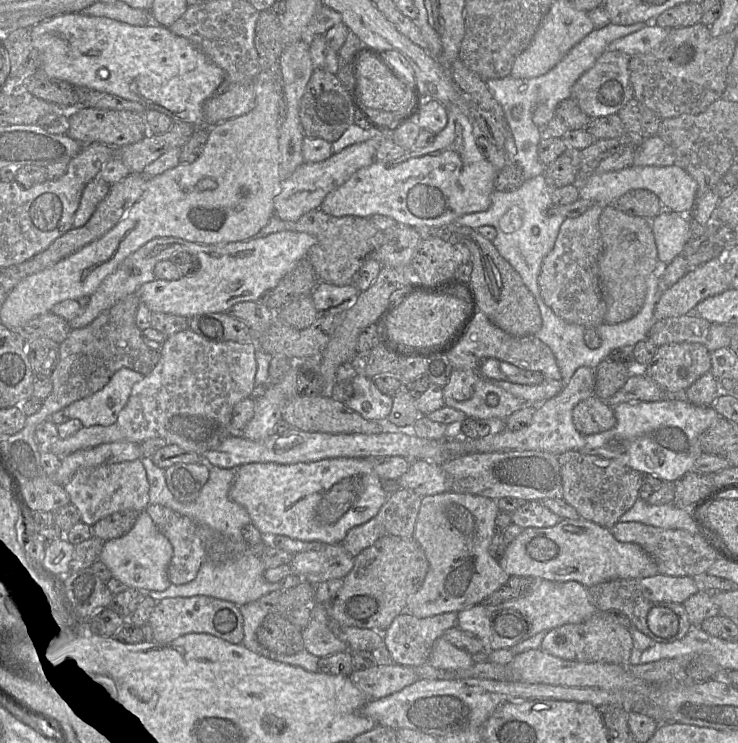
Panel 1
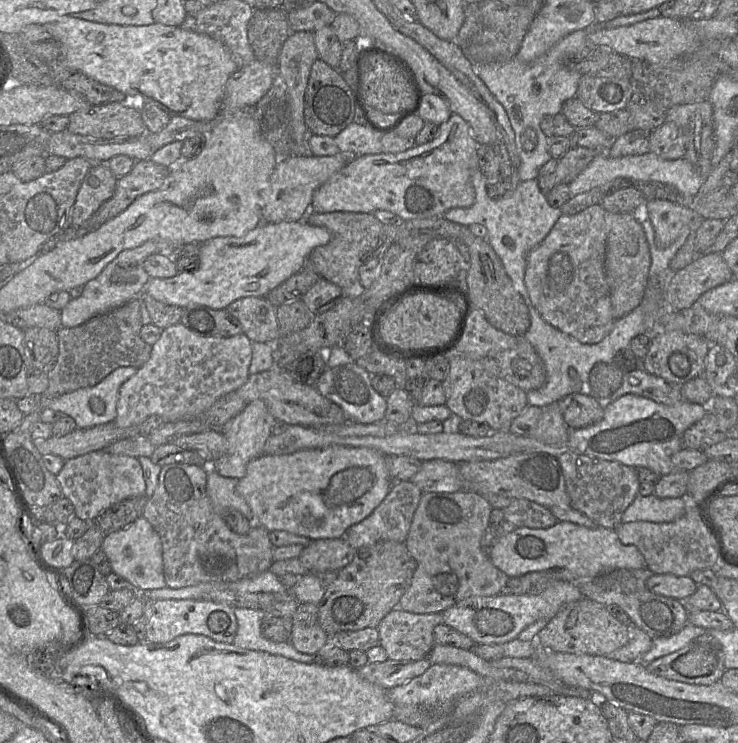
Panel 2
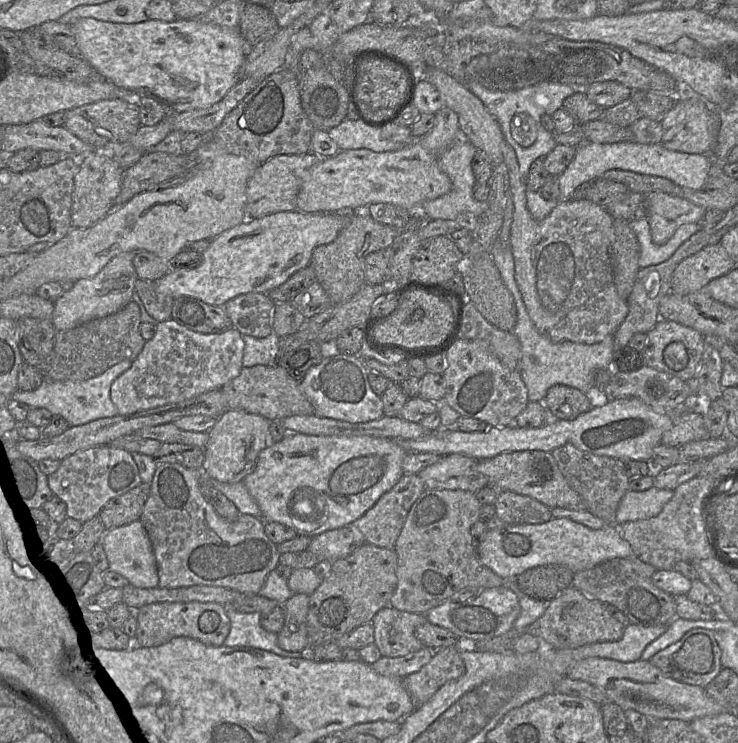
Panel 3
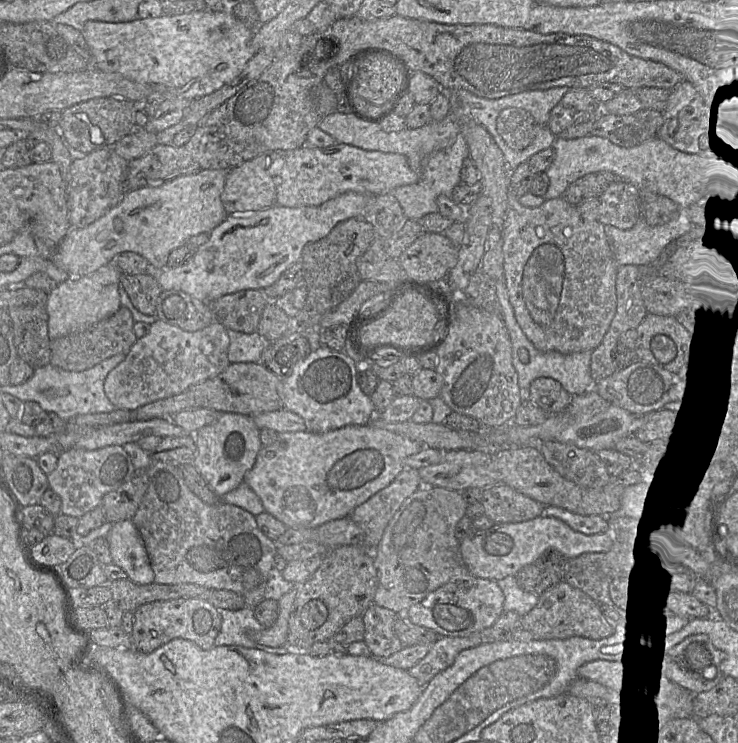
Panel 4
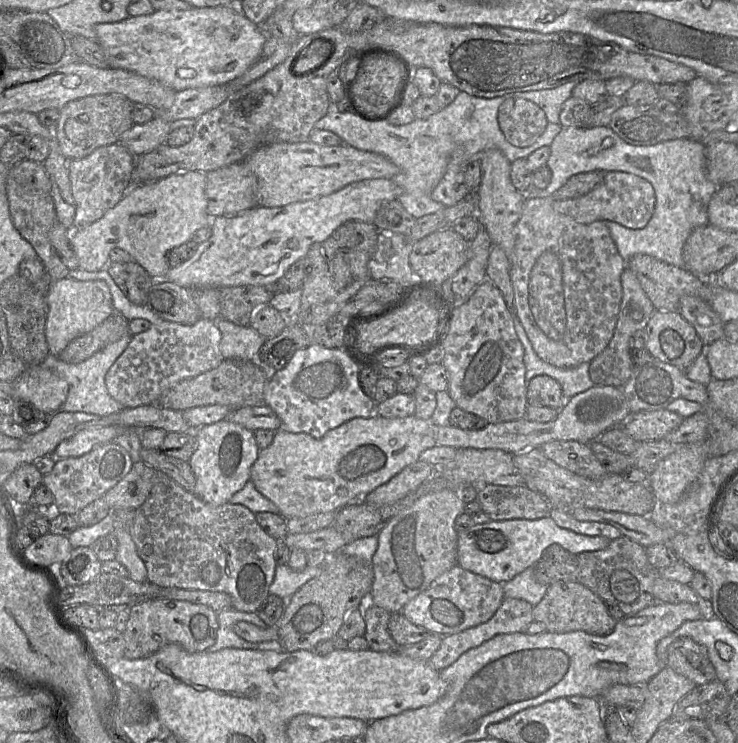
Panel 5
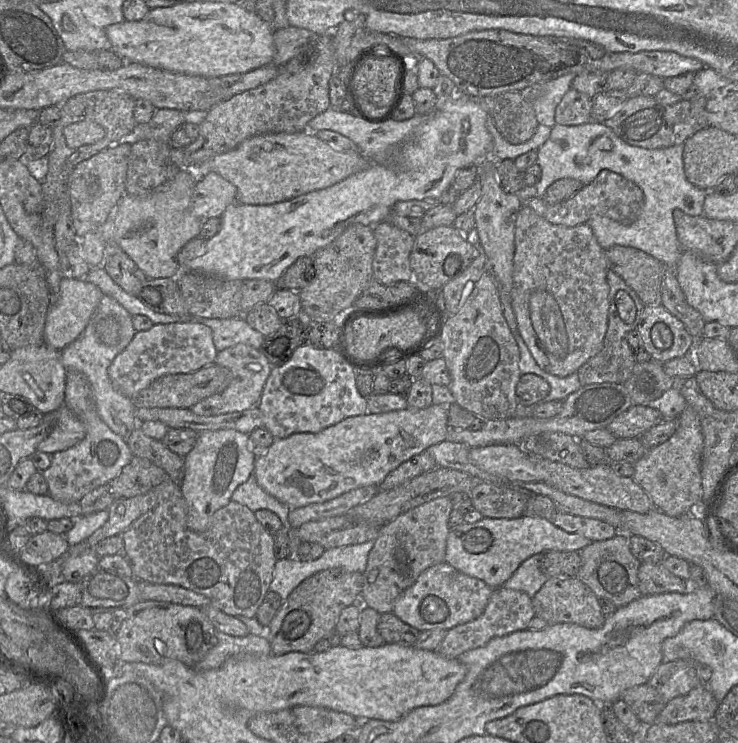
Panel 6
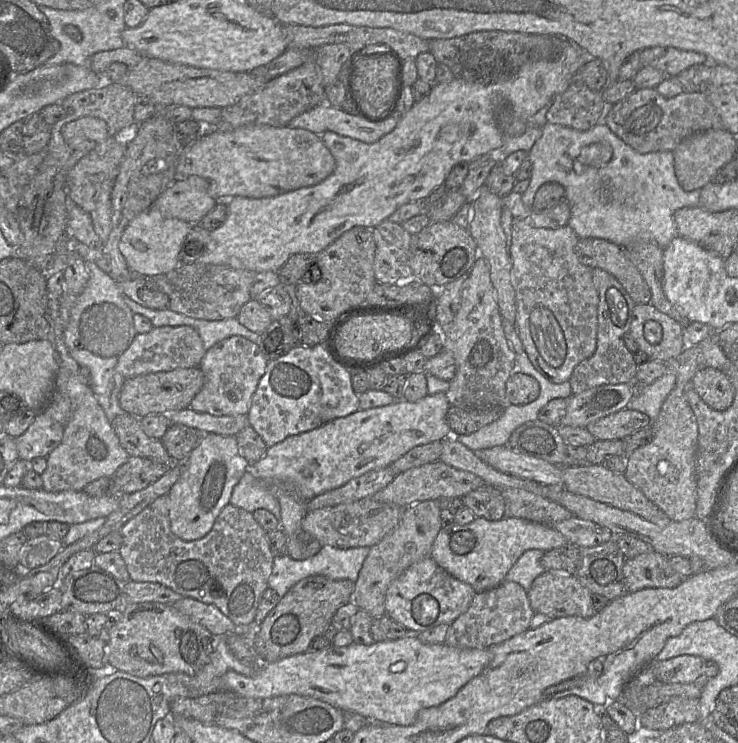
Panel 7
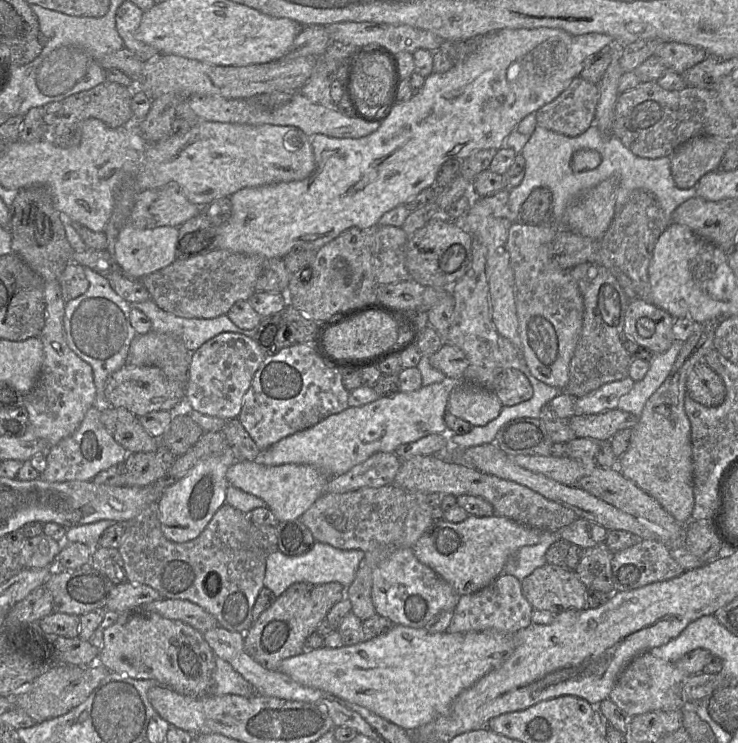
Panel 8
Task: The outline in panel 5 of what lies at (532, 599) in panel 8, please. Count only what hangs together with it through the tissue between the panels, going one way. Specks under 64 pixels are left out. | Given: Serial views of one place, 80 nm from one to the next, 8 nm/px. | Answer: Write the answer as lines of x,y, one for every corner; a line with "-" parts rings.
559,581
548,586
542,600
533,607
533,621
543,623
546,631
567,633
583,631
588,634
605,636
613,632
618,621
605,610
603,601
577,581

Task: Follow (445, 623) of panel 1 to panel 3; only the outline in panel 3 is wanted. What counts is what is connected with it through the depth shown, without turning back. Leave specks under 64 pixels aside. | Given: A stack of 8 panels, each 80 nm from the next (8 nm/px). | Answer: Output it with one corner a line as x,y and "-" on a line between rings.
385,607
374,616
374,644
384,657
396,658
420,650
424,645
416,636
416,629
428,622
425,614

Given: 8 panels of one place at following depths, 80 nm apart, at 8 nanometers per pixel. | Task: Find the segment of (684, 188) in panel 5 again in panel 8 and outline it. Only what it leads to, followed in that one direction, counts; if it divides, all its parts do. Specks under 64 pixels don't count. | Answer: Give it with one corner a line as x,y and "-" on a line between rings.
594,124
584,133
569,137
537,126
520,153
525,159
523,180
509,190
509,222
520,222
519,212
525,200
537,188
547,188
552,193
549,222
563,227
567,206
579,195
609,178
623,181
632,191
643,189
658,199
664,213
673,222
673,212
686,200
697,196
696,186
689,189
677,187
671,174
671,157
642,158
633,154
615,135
604,135

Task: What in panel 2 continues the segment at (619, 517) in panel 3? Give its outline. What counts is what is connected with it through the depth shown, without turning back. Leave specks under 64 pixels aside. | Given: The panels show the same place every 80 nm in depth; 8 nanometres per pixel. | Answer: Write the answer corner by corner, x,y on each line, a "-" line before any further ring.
637,495
624,511
621,522
648,521
653,523
672,522
685,512
686,497
658,498

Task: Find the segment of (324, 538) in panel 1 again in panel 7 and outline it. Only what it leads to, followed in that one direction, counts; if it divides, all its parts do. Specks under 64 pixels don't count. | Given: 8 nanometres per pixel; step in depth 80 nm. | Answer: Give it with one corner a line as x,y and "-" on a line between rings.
448,391
448,393
427,394
417,402
396,399
393,404
387,406
367,410
360,409
313,430
289,436
269,447
256,463
250,465
249,472
263,481
278,483
281,487
294,492
302,500
309,501
369,471
391,466
397,459
416,446
448,439
451,436
451,429
446,421
446,415
450,406
451,397

